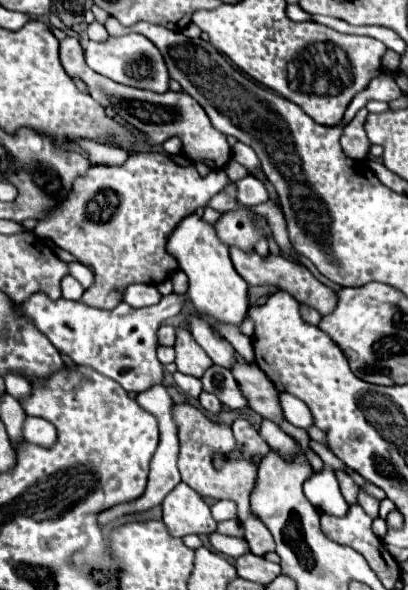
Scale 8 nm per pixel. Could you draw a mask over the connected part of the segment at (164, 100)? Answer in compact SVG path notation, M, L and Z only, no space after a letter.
M64 38L60 42L60 62L68 76L78 76L88 84L90 96L94 100L98 100L102 106L112 106L122 120L126 120L128 124L146 132L150 144L162 144L166 138L178 136L184 144L182 146L184 156L194 164L196 162L206 164L210 170L222 170L228 164L228 160L232 158L232 148L226 140L226 134L218 132L212 126L204 108L198 102L194 102L194 98L188 96L186 92L168 90L164 94L156 94L150 90L138 90L132 86L118 84L110 78L104 78L104 76L96 74L92 68L88 68L88 64L84 62L84 48L78 42L78 38Z

